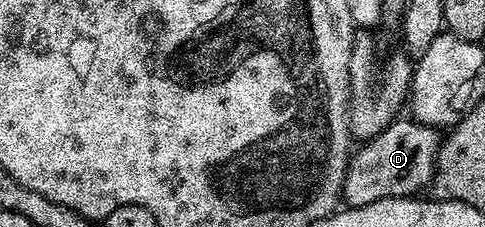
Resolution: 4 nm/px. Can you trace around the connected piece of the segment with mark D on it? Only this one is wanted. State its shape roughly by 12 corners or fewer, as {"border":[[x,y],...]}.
{"border":[[397,119],[350,154],[350,208],[412,197],[435,176],[441,137]]}

